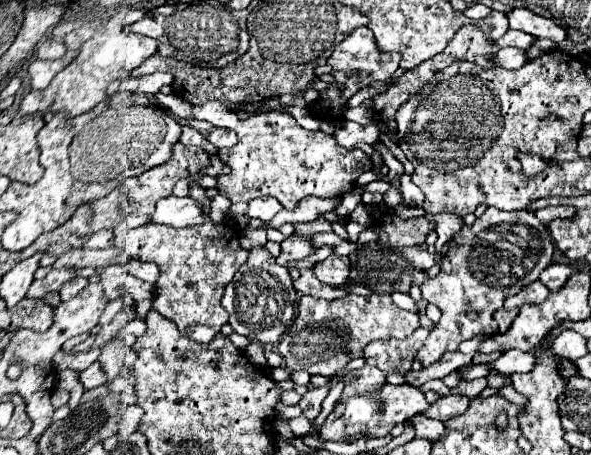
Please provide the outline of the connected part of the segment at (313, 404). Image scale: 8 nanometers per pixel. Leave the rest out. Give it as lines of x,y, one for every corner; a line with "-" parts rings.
325,385
325,387
315,387
315,389
309,389
309,391
301,397
299,407
303,409
303,415
311,421
311,431
309,431
309,435
315,435
315,433
317,433
315,419
317,419
317,415
321,413
321,403
323,403
323,399
327,397
329,389
331,389
329,385

